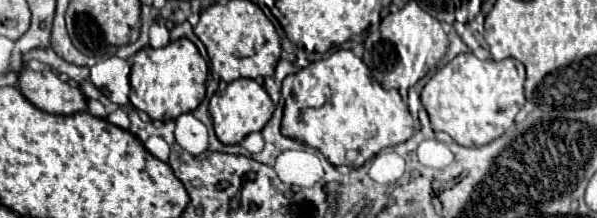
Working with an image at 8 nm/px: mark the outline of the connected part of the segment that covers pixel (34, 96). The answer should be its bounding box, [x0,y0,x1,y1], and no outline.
[18,65,86,115]

